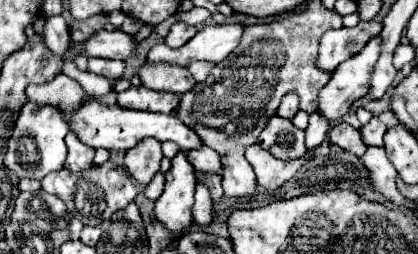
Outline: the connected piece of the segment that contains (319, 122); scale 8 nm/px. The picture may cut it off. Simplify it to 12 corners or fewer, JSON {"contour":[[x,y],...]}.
{"contour":[[319,113],[309,117],[307,151],[325,141],[329,123]]}

